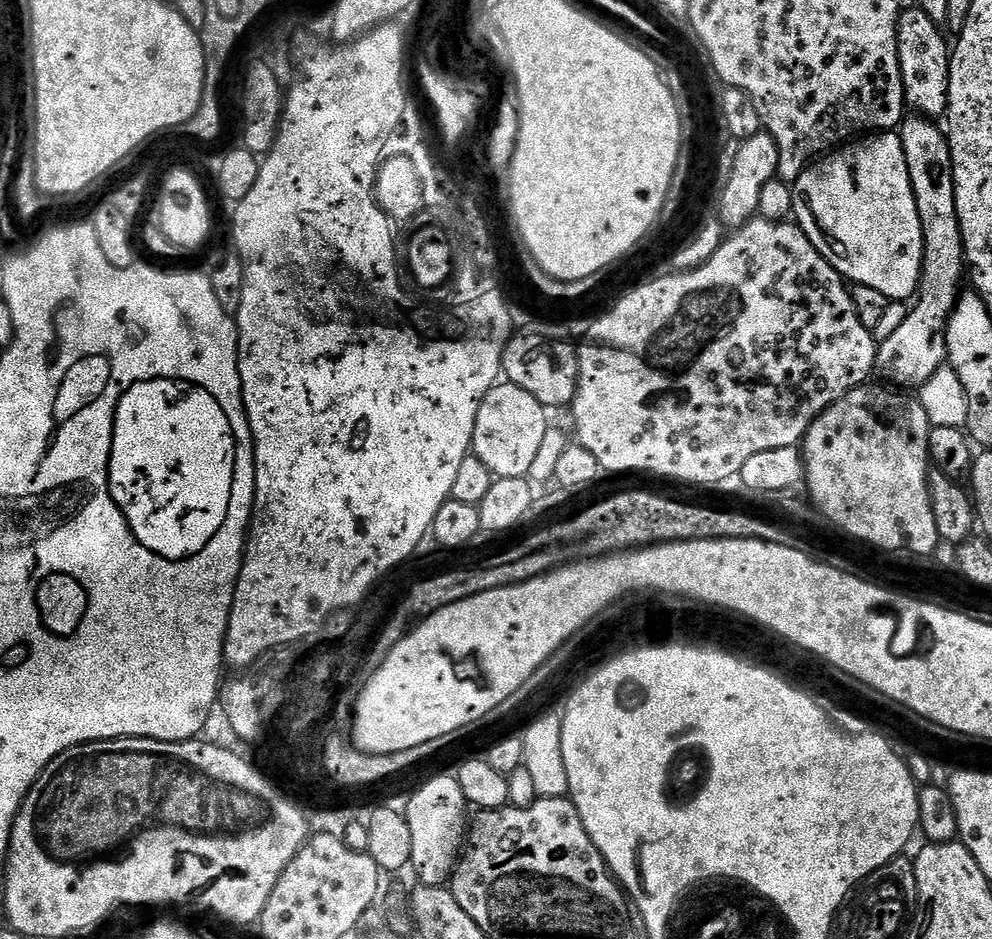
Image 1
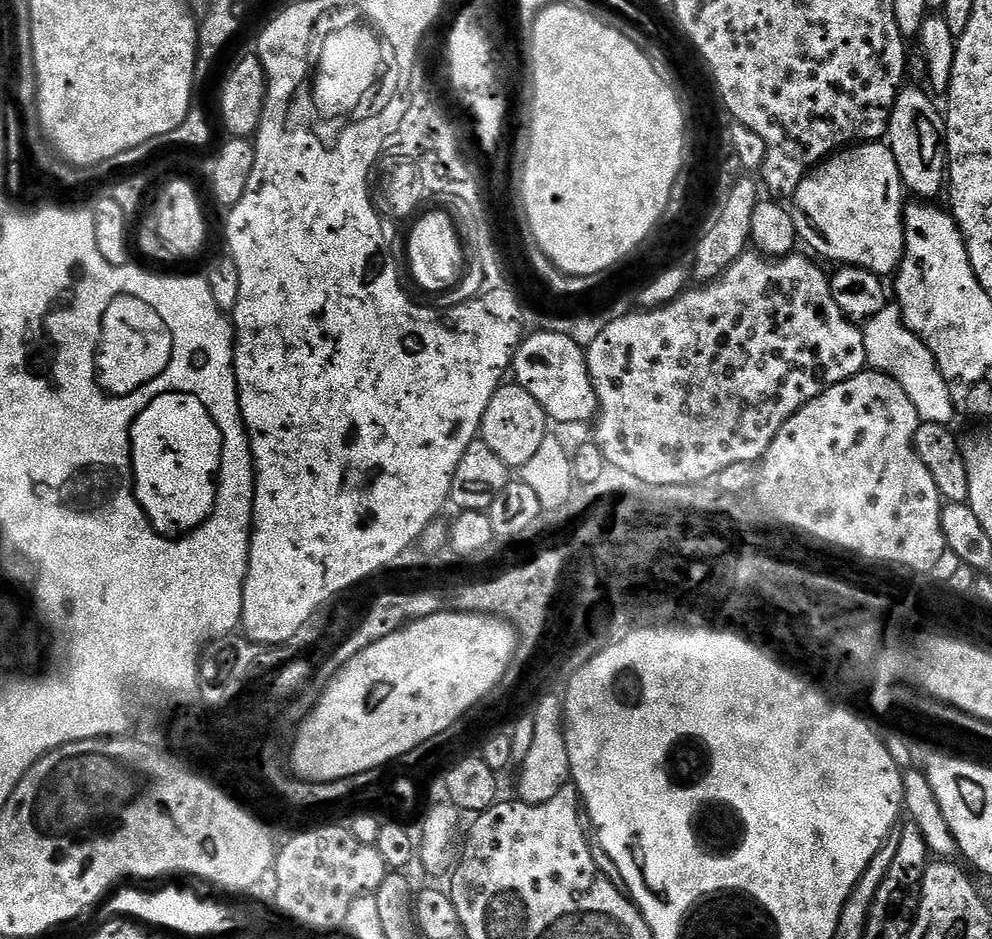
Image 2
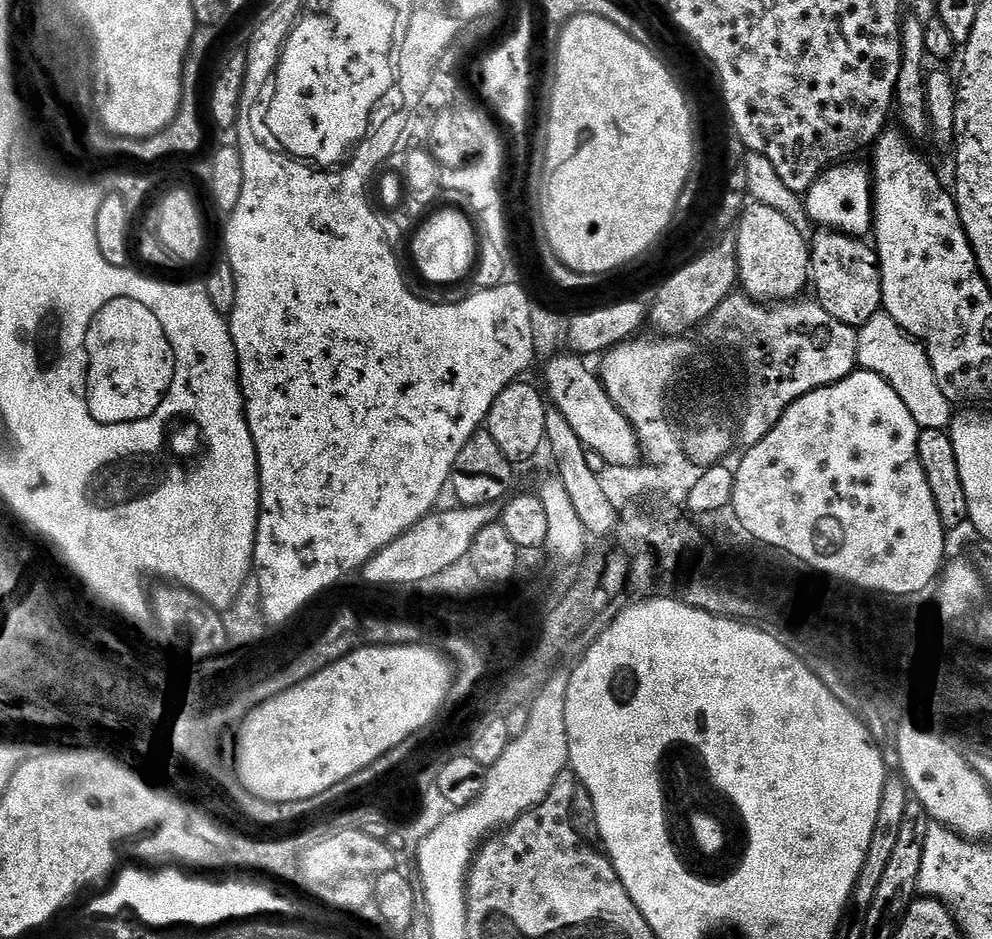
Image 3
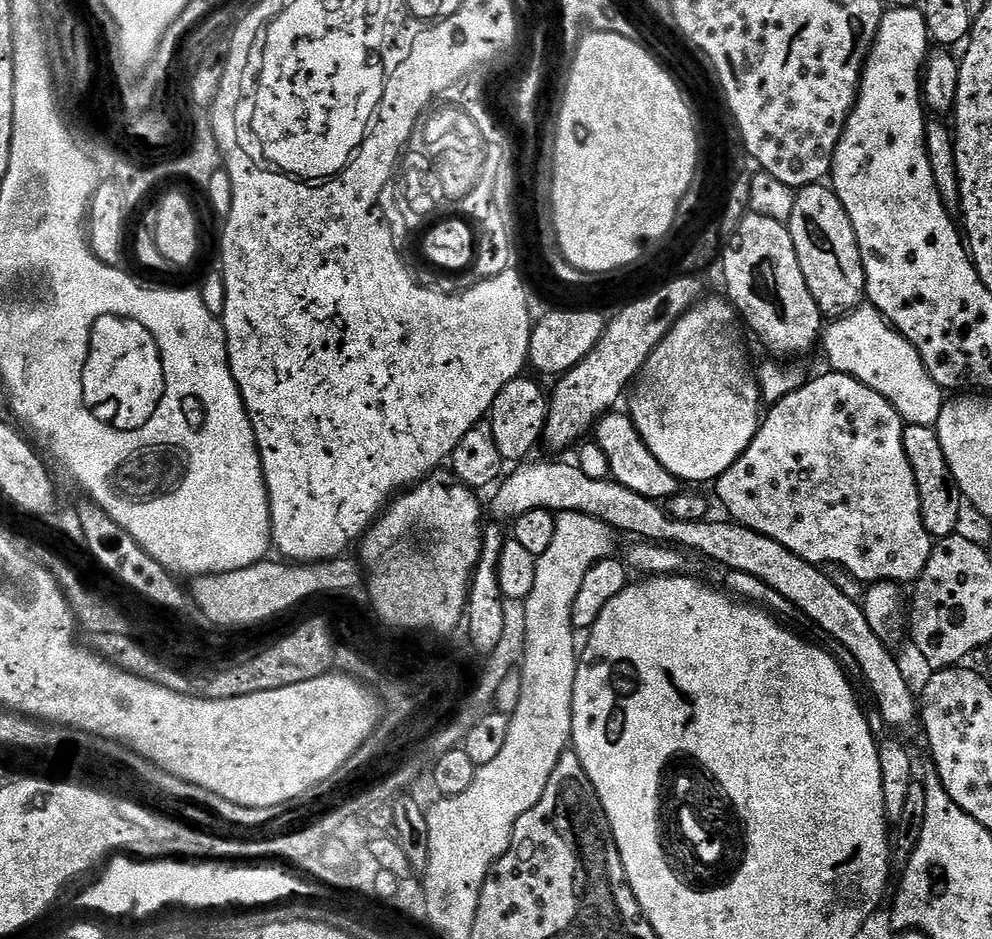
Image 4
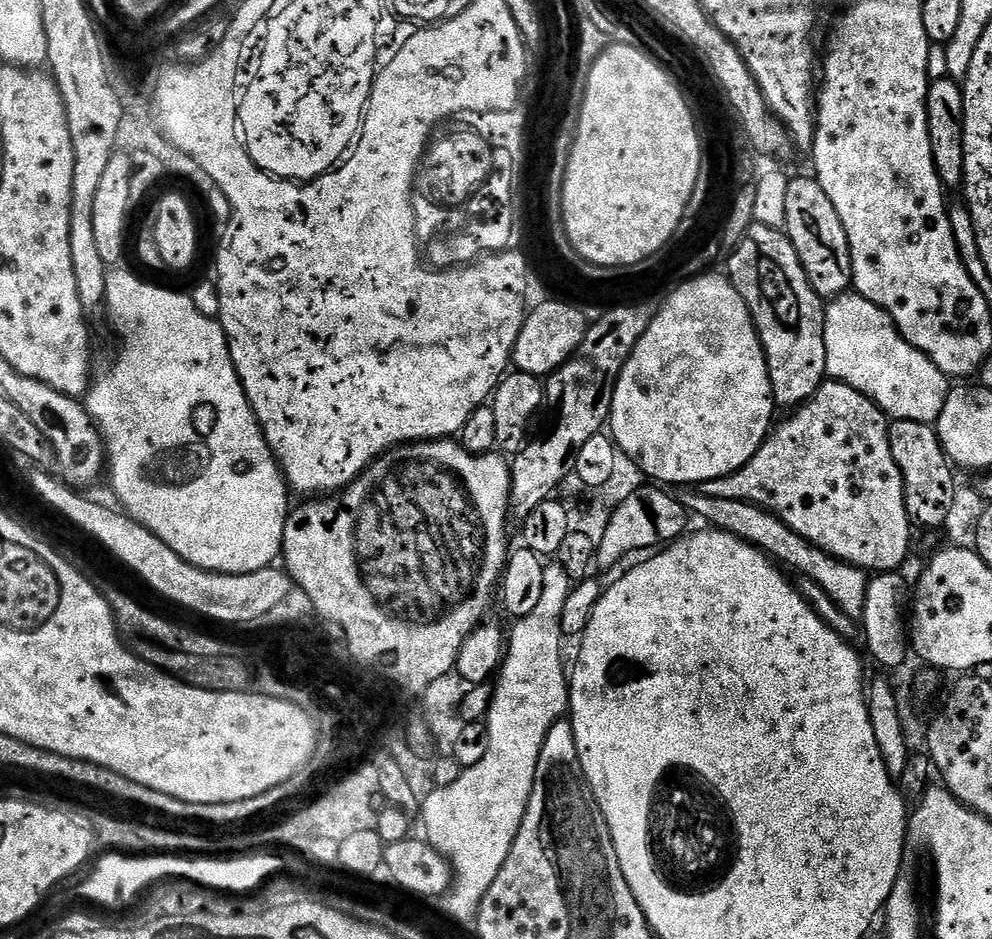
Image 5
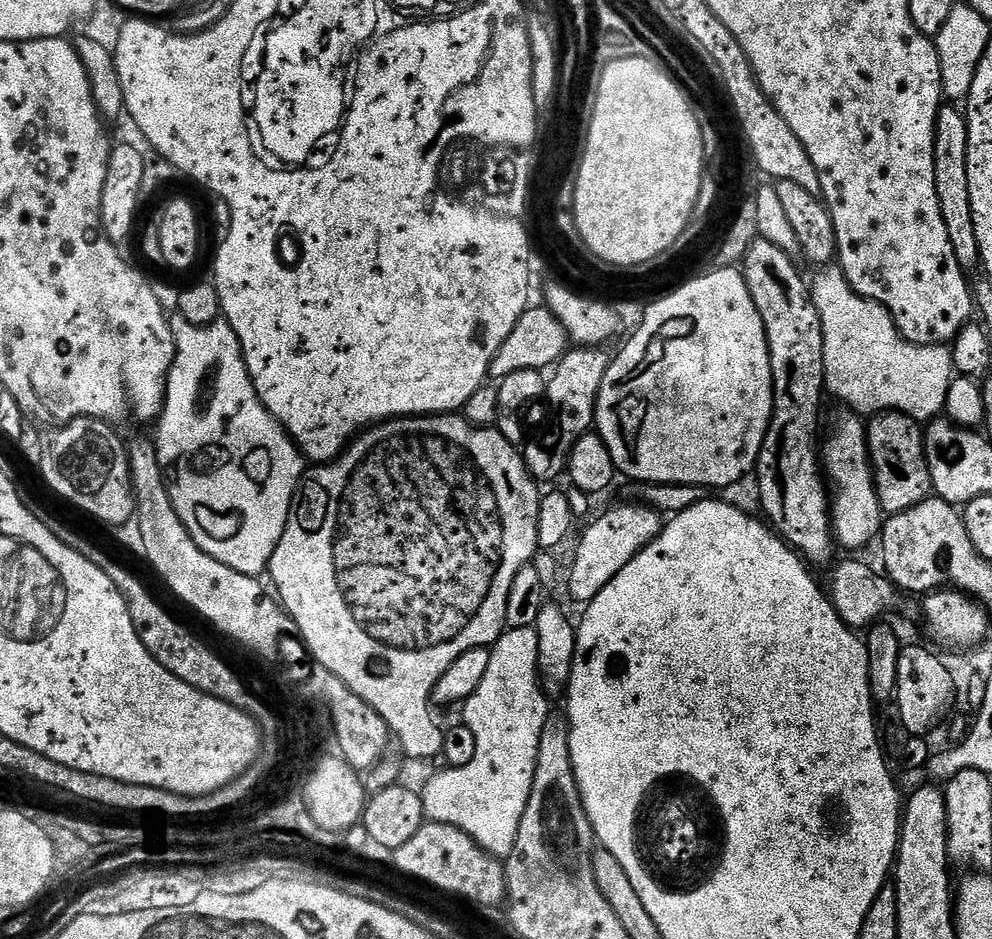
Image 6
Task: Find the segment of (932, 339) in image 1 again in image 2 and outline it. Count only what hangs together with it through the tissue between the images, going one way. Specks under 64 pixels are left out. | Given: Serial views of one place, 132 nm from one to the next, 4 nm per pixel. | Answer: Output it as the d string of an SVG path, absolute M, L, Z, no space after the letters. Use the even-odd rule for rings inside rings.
M903 87L896 96L895 106L892 108L891 121L888 124L888 134L886 137L889 148L898 162L899 174L905 187L912 193L918 195L922 200L934 200L938 192L943 191L946 182L947 169L947 123L943 111L938 110L934 104L934 99L926 90L918 88Z

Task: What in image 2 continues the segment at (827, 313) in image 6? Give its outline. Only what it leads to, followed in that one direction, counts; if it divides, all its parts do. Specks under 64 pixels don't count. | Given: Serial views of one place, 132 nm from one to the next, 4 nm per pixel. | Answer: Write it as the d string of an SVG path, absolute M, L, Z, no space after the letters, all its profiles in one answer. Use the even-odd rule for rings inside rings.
M886 306L874 314L863 325L864 345L866 346L867 367L884 372L902 390L906 390L906 398L914 402L914 410L921 421L935 424L951 425L952 419L958 416L956 404L950 398L950 386L947 378L942 374L934 354L917 338L910 329L904 327L900 319L900 310L896 306Z

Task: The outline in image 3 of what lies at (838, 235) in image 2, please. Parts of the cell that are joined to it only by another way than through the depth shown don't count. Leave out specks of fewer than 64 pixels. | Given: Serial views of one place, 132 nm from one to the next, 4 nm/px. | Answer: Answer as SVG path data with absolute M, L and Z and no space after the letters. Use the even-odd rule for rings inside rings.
M841 162L827 168L810 186L804 196L804 205L813 225L833 232L845 232L847 236L864 238L872 231L872 178L867 167L856 162Z

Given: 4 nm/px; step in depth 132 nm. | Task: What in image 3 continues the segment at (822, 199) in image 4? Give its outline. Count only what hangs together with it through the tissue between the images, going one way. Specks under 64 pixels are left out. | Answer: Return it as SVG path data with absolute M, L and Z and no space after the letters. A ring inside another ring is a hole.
M831 230L817 231L816 237L810 240L810 284L816 293L814 299L821 304L838 322L859 330L874 314L881 311L884 299L882 298L882 278L880 277L880 263L876 261L876 249L864 245L863 239L847 236L845 232L833 232Z

